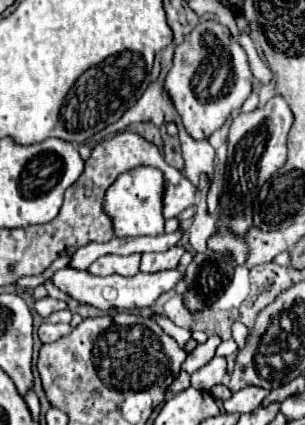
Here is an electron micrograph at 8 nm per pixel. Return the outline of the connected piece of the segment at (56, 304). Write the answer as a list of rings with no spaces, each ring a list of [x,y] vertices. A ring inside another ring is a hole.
[[[49,296],[35,302],[35,312],[37,312],[41,318],[47,318],[49,314],[53,314],[53,312],[57,312],[57,310],[63,310],[63,308],[67,308],[65,302],[55,300],[55,298],[49,298]]]

